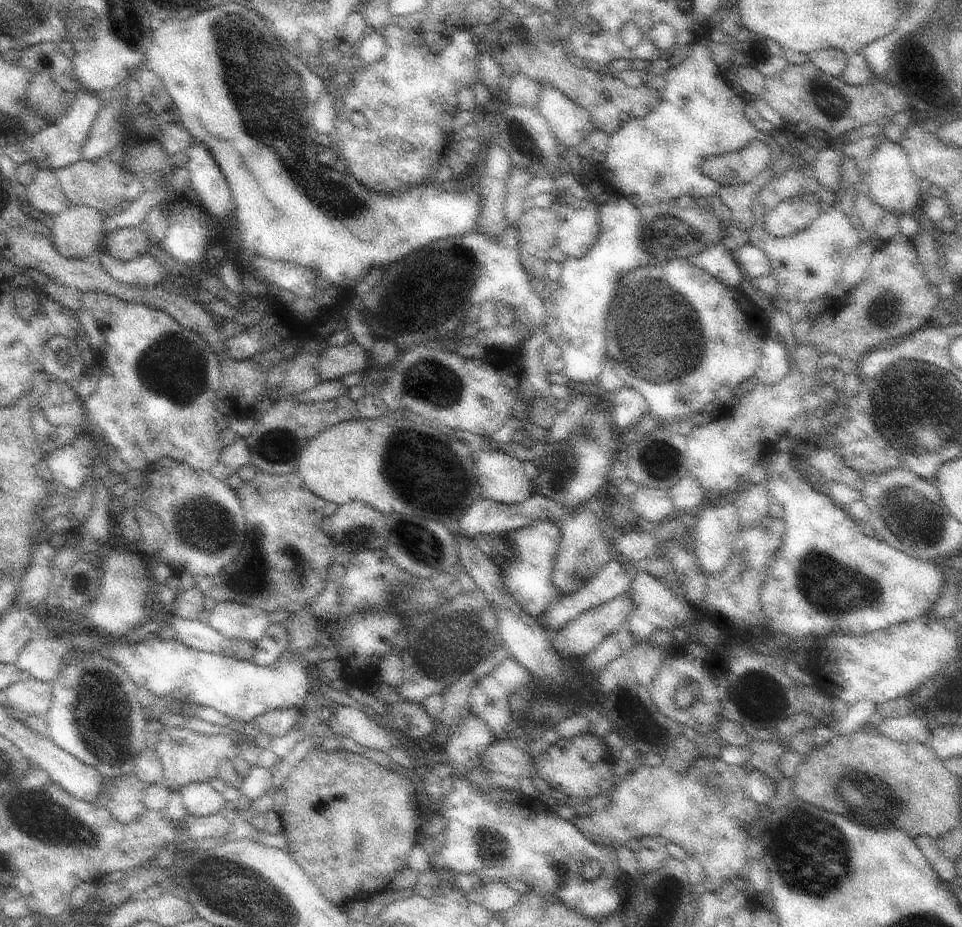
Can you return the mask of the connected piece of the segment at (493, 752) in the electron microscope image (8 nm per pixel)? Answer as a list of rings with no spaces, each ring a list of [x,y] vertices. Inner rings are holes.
[[[495,740],[483,754],[483,768],[493,774],[507,774],[521,782],[539,778],[533,758],[507,740]]]

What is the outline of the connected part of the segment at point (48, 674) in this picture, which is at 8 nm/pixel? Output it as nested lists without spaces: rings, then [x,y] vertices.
[[[37,634],[19,654],[17,668],[23,672],[29,672],[31,678],[51,684],[69,664],[63,660],[65,654],[73,654],[75,638],[63,638],[63,640],[45,640],[41,634]]]

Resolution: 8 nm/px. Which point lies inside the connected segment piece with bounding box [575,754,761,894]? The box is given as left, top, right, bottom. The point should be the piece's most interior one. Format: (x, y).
(707, 812)

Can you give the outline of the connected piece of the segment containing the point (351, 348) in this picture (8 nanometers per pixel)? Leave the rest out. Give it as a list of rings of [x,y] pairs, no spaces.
[[[349,340],[343,346],[327,346],[321,350],[319,358],[319,378],[321,382],[341,380],[345,374],[359,372],[365,374],[371,366],[371,358],[367,350],[363,350],[357,342]]]

